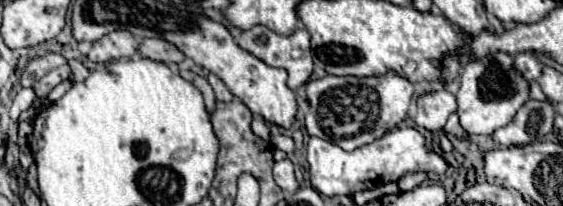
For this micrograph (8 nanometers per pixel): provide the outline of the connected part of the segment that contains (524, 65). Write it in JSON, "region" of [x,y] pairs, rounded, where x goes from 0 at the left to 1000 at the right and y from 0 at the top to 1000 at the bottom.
{"region":[[[947,252],[915,262],[915,320],[918,320],[922,350],[929,350],[929,369],[936,369],[940,388],[957,388],[957,369],[961,369],[961,350],[964,350],[964,311],[961,311],[961,291],[957,291]]]}

